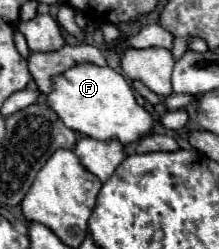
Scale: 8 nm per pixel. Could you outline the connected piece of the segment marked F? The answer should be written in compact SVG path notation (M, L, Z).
M76 63L64 73L54 75L46 103L68 129L92 139L120 139L128 145L150 133L154 125L152 115L136 103L130 81L112 67L98 67L94 63Z

